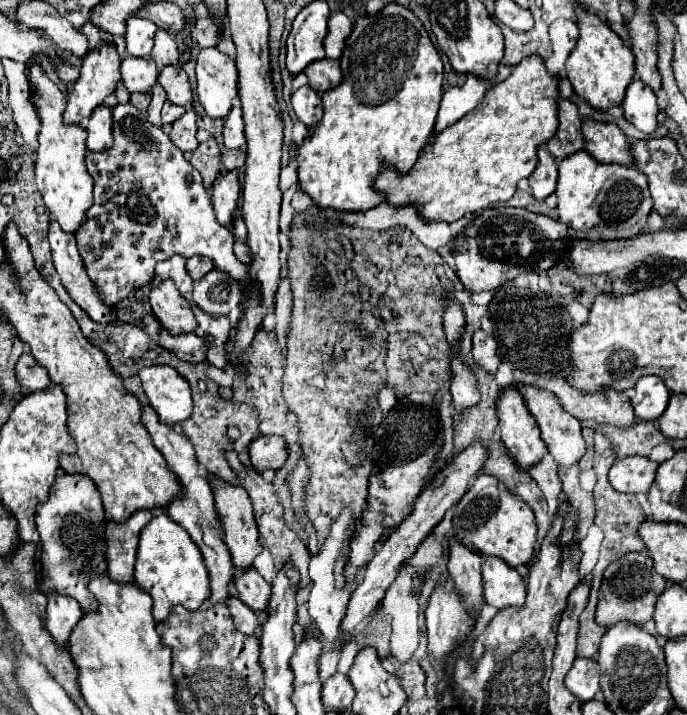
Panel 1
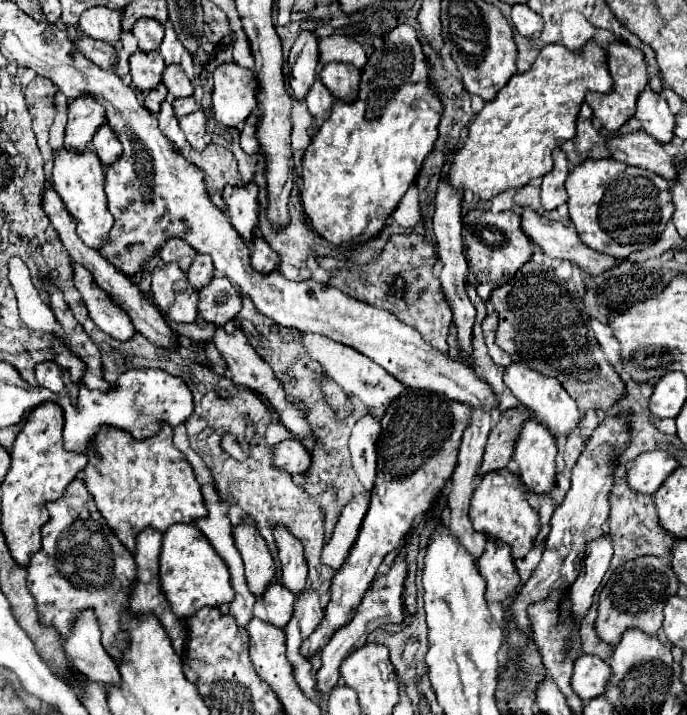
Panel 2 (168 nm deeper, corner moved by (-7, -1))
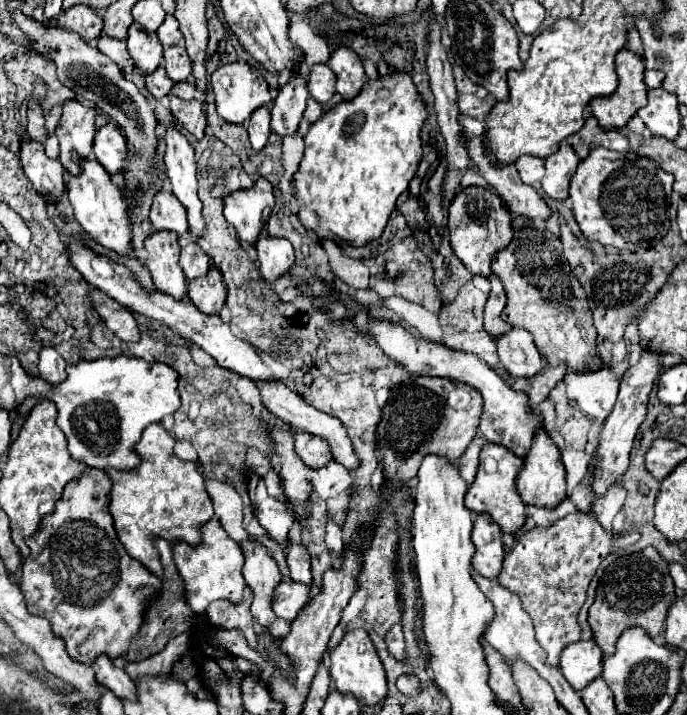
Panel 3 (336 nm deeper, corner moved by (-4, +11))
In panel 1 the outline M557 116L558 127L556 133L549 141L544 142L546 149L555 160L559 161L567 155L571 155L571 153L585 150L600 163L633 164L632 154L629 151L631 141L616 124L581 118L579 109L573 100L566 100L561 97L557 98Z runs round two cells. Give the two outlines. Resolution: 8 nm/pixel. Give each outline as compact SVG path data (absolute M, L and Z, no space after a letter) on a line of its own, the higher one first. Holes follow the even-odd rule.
M557 98L557 116L556 133L549 141L545 141L544 145L552 157L559 161L571 153L583 150L583 138L581 116L573 100Z
M581 118L581 121L583 150L587 151L591 157L600 163L633 164L632 154L629 151L631 141L616 124L595 121L590 118Z

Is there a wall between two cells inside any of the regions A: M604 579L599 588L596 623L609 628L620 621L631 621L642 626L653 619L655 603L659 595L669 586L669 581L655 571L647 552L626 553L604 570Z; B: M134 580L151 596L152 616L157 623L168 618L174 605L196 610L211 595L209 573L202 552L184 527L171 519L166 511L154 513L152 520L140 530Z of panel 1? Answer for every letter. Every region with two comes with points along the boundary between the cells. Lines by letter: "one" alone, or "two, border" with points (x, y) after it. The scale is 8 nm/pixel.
A: one
B: one

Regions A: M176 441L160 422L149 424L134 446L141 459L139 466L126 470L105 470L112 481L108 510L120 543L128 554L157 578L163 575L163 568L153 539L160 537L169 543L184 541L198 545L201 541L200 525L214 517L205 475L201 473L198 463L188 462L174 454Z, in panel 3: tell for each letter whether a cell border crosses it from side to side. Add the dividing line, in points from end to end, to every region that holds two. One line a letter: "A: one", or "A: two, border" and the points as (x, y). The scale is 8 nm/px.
A: one

